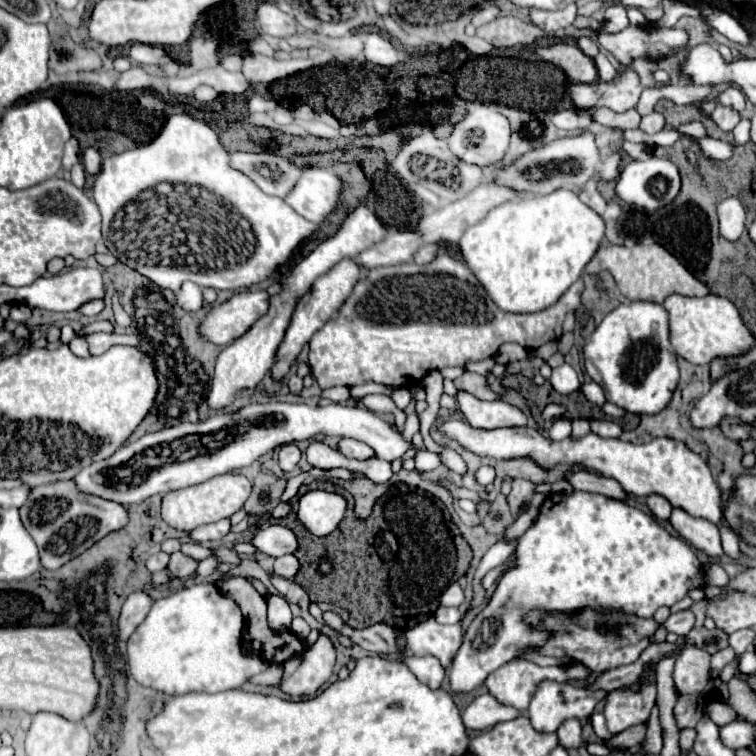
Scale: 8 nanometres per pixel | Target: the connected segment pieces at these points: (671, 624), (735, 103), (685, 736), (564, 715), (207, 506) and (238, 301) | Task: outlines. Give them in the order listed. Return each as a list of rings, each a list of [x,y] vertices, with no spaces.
[[[684,610],[684,612],[678,612],[678,614],[672,614],[668,620],[666,620],[666,630],[668,632],[676,632],[676,634],[688,634],[690,628],[694,626],[696,622],[696,616],[692,610]]]
[[[728,86],[724,92],[720,92],[720,94],[716,96],[716,102],[724,104],[724,106],[730,106],[730,108],[734,108],[734,110],[744,110],[746,98],[744,98],[744,94],[742,94],[736,86]]]
[[[692,728],[680,730],[680,748],[682,750],[692,750],[694,738],[696,738],[696,730],[692,730]]]
[[[542,682],[530,702],[528,718],[538,732],[556,732],[568,718],[588,718],[606,692],[590,692],[562,682]]]
[[[234,472],[234,474],[214,476],[202,484],[168,492],[162,498],[162,518],[172,528],[190,532],[200,524],[210,524],[210,522],[218,522],[222,518],[230,518],[234,512],[238,512],[244,506],[250,492],[252,492],[252,482],[242,474]]]
[[[266,290],[234,294],[224,304],[212,308],[200,324],[200,334],[220,346],[226,346],[246,334],[254,322],[266,314],[270,294]]]

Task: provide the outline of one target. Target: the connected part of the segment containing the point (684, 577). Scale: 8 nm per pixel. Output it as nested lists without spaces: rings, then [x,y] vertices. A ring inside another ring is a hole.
[[[552,492],[542,502],[536,522],[520,536],[514,552],[514,562],[502,574],[490,602],[468,626],[464,634],[464,642],[452,664],[450,686],[454,692],[470,692],[476,686],[480,686],[490,672],[514,660],[516,656],[520,656],[520,652],[540,650],[550,640],[550,632],[540,630],[536,624],[526,622],[526,616],[532,610],[542,610],[548,614],[550,612],[576,614],[584,608],[594,608],[594,610],[612,608],[612,610],[622,610],[624,614],[638,614],[640,618],[650,618],[660,606],[672,606],[684,596],[688,596],[690,590],[704,586],[706,586],[706,570],[700,558],[696,556],[694,548],[682,538],[676,538],[670,532],[666,532],[664,526],[646,512],[626,506],[618,500],[610,500],[606,496],[596,496],[588,492],[572,492],[572,494]],[[490,616],[494,616],[494,626],[491,626],[494,641],[478,642],[476,638],[482,632],[482,624]]]

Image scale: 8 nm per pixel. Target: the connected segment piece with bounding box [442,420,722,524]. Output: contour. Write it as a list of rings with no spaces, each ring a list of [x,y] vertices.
[[[448,420],[442,424],[442,430],[450,440],[456,440],[464,448],[490,458],[514,458],[528,456],[536,460],[540,466],[550,468],[552,464],[582,464],[586,470],[594,470],[602,476],[616,478],[622,488],[632,496],[648,496],[660,494],[672,506],[686,510],[696,518],[706,518],[712,524],[722,520],[722,492],[706,464],[706,460],[692,452],[684,442],[674,438],[654,438],[648,444],[630,444],[618,438],[600,438],[596,434],[588,434],[580,440],[566,438],[562,442],[552,442],[544,438],[534,428],[496,428],[496,430],[474,430],[468,422]]]

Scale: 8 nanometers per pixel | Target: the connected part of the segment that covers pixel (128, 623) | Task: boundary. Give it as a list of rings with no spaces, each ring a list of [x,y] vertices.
[[[136,590],[126,598],[122,612],[120,612],[120,620],[118,620],[122,640],[128,640],[130,634],[142,624],[142,620],[150,612],[152,604],[154,604],[154,598],[150,594],[146,594],[144,590]]]

